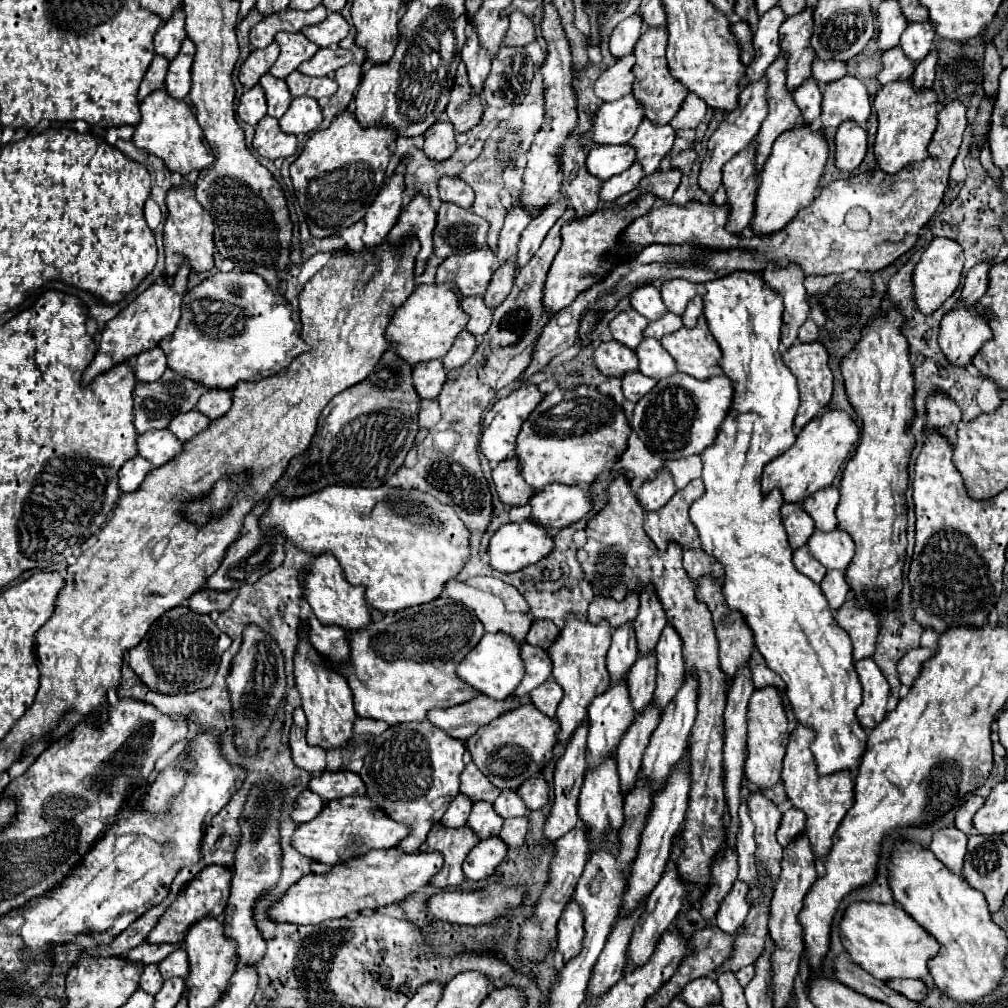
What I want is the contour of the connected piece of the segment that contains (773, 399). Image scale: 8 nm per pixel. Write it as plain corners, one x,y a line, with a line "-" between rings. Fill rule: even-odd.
734,271
732,275
714,279
704,287
704,317
708,319
712,335
720,343
720,349
724,353
720,365
724,373
734,381
736,393
730,415
724,419
718,439
700,455
704,463
702,481
706,485
706,493
692,503
690,519
700,533
702,549
726,565
724,597
728,607
742,611
746,623
754,631
756,647
764,655
766,665
786,683
786,695
790,699
790,705
794,707
796,719
816,729
818,735
812,743
812,753
818,765
818,773
826,775
842,769
854,769
866,749
866,733
862,727
874,729
886,717
890,685
872,657
860,659
854,665
850,635
846,635
846,631
842,631
842,627
836,623
834,609
830,609
822,587
810,577
802,575
792,563
788,533
780,519
780,507
784,503
782,493
778,489
764,493
760,485
764,465
788,451
796,441
794,417
800,405
798,385
796,377
782,363
778,351
784,311
782,297
758,273
752,271

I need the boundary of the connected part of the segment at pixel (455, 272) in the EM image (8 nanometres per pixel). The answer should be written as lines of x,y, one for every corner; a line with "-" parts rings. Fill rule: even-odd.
480,247
470,253
450,255
438,265
436,281
438,283
454,281
464,297
484,295
492,279
494,261
496,261
496,253
490,247

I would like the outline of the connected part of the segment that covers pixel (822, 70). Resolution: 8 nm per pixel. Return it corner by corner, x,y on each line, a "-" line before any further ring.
816,59
812,63
812,77
818,83
830,83
846,75
846,63
844,61
822,61

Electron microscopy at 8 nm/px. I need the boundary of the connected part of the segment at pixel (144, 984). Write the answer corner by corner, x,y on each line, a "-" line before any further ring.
166,960
160,963
160,969
158,969
158,965
154,963
154,965
146,965
144,967
144,971
142,971
142,979
140,979
140,989
144,989
146,993
156,993
162,985
164,985
164,979
160,973
164,973
164,969
166,965

